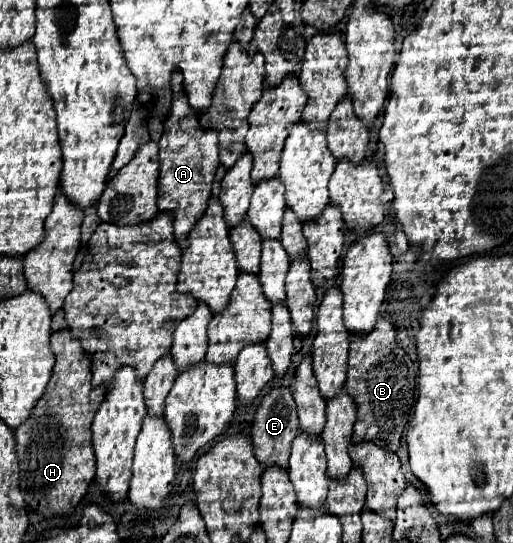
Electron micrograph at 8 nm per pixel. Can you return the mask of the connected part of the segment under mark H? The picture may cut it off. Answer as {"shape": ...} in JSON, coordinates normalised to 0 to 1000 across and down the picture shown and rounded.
{"shape":[[[136,606],[101,617],[101,646],[109,672],[101,698],[90,709],[86,731],[62,753],[55,775],[31,790],[31,838],[39,853],[39,901],[51,930],[74,937],[90,952],[136,945],[164,915],[183,882],[183,827],[179,827],[179,768],[199,742],[207,716],[179,713],[175,657],[156,643],[156,628],[140,621]]]}

